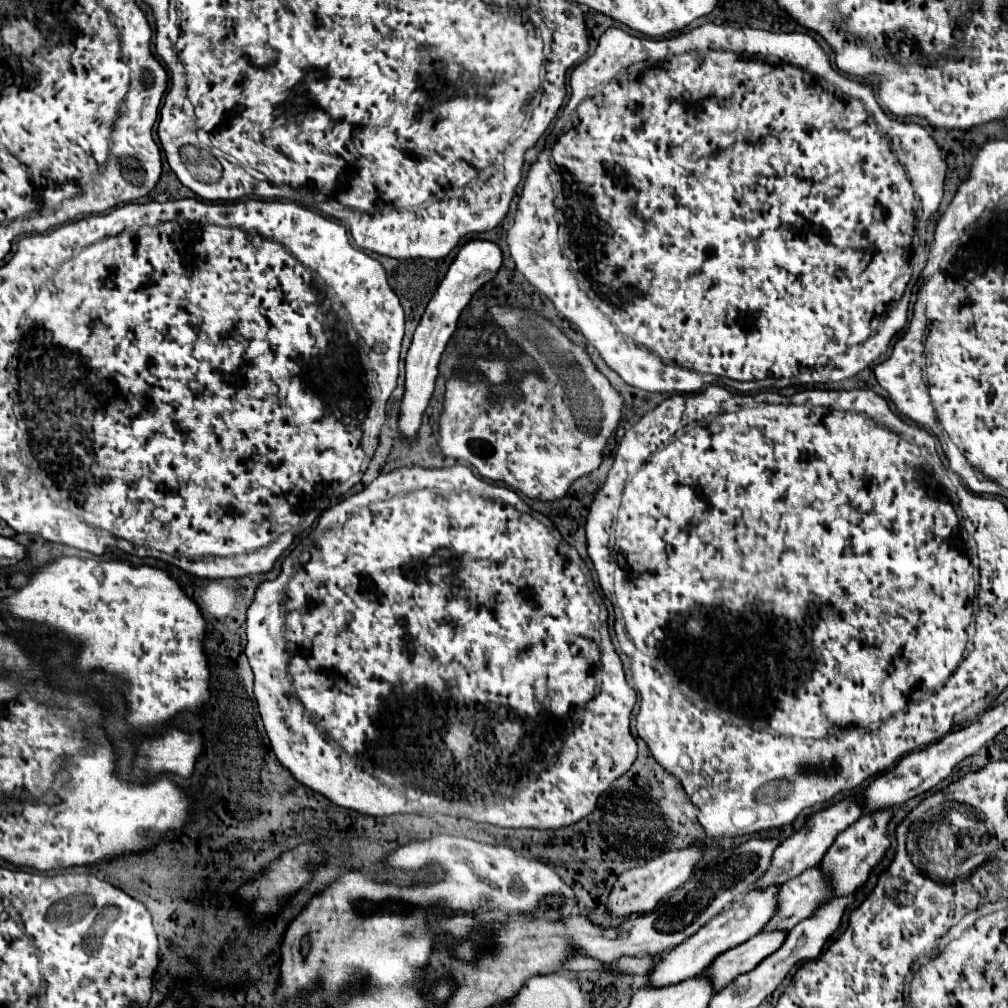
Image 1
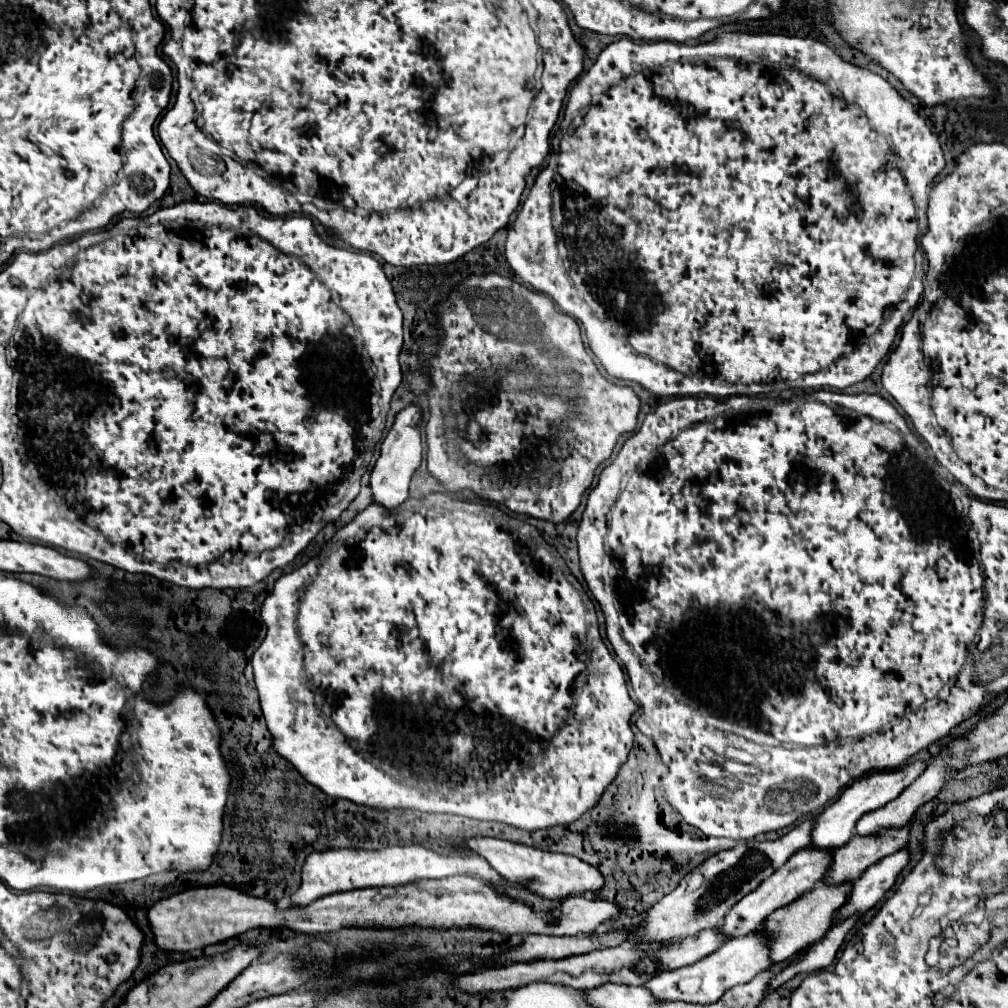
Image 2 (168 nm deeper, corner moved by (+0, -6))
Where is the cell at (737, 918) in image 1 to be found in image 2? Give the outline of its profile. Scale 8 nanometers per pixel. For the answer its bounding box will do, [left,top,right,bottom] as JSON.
[720,846,832,938]

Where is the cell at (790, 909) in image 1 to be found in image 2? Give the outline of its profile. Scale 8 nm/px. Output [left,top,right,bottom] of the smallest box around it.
[824,822,912,884]

